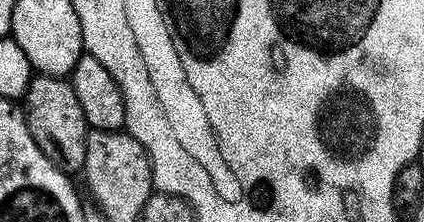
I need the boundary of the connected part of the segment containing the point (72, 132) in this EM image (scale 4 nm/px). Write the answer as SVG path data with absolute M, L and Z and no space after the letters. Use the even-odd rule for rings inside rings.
M32 76L25 98L25 112L29 135L33 135L33 143L41 147L41 155L45 155L45 159L49 159L49 163L53 163L53 167L57 167L62 173L78 174L85 163L89 126L85 111L81 111L77 91L73 91L70 80Z

